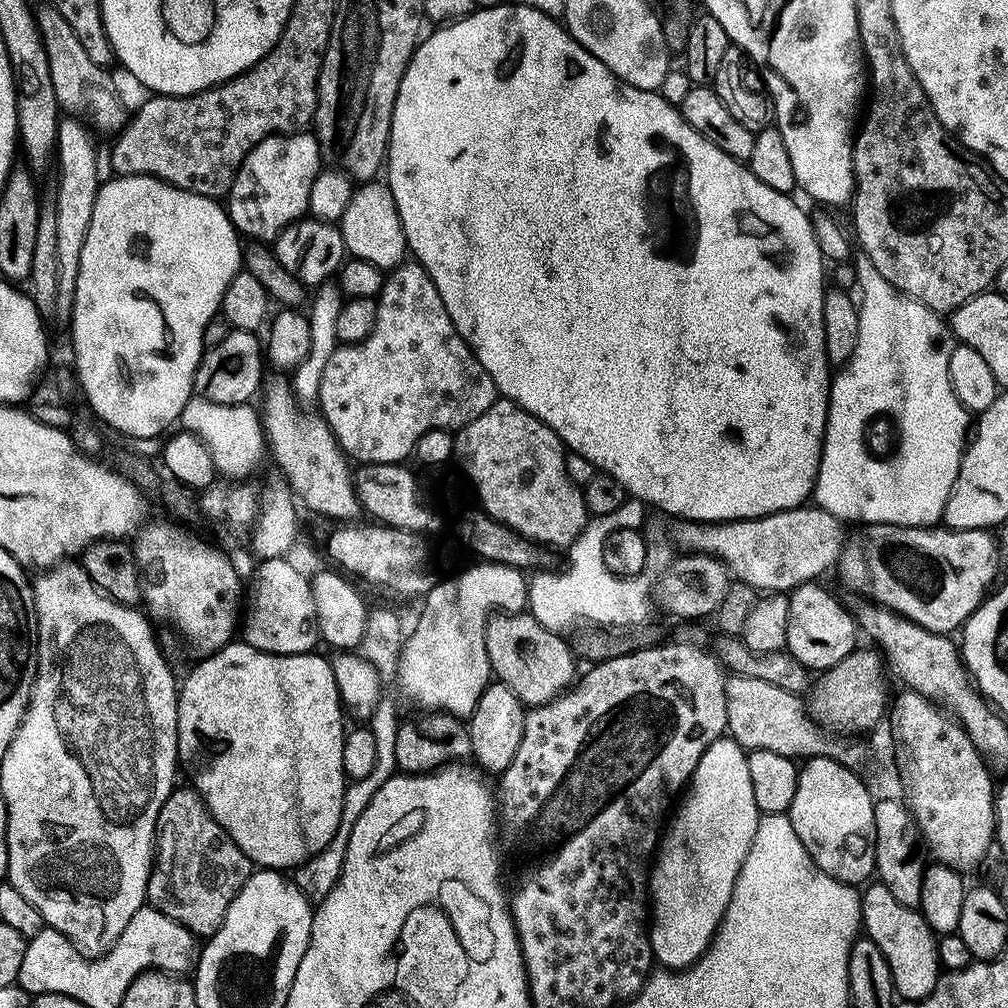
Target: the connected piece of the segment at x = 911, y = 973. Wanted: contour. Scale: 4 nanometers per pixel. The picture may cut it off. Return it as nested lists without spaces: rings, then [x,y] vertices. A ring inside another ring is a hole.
[[[872,882],[863,889],[860,897],[860,922],[863,935],[882,950],[886,966],[890,966],[897,997],[900,1000],[926,998],[926,994],[930,994],[940,981],[942,969],[936,949],[938,936],[924,920],[922,912],[902,906],[902,902],[898,902],[884,884]]]

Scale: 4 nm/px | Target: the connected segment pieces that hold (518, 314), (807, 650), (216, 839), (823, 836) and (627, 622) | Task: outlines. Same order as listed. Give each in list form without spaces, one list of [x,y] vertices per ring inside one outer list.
[[[497,2],[497,4],[495,4],[495,6],[493,6],[493,8],[477,8],[477,9],[476,9],[476,11],[475,11],[475,12],[472,12],[472,13],[470,13],[470,15],[469,15],[469,16],[467,16],[467,17],[466,17],[466,18],[462,18],[462,19],[461,19],[461,20],[454,20],[454,21],[451,21],[451,22],[449,22],[449,23],[447,23],[447,24],[445,24],[445,25],[443,25],[443,26],[440,26],[440,27],[437,27],[437,28],[436,28],[436,29],[435,29],[435,30],[432,30],[432,31],[436,31],[436,32],[432,32],[432,33],[430,33],[430,34],[429,34],[429,36],[428,36],[428,33],[427,33],[427,35],[425,35],[425,36],[424,36],[424,37],[423,37],[423,39],[421,39],[421,41],[420,41],[420,43],[419,43],[419,44],[417,44],[417,46],[416,46],[416,52],[415,52],[415,54],[413,54],[413,55],[412,55],[412,60],[411,60],[411,61],[410,61],[410,63],[408,63],[408,65],[407,65],[407,66],[406,66],[406,70],[405,70],[405,71],[404,71],[404,77],[403,77],[403,78],[402,78],[402,82],[401,82],[401,83],[400,83],[400,85],[399,85],[399,86],[398,86],[398,94],[397,94],[397,95],[396,95],[396,101],[395,101],[395,102],[394,102],[394,110],[393,110],[393,111],[392,111],[392,125],[391,125],[391,126],[390,126],[390,130],[389,130],[389,131],[388,131],[388,155],[387,155],[387,157],[386,157],[386,176],[387,176],[387,172],[388,172],[388,177],[386,177],[386,183],[387,183],[387,185],[388,185],[388,189],[390,189],[390,191],[391,191],[391,192],[392,192],[392,193],[393,193],[393,194],[394,194],[394,202],[395,202],[395,203],[396,203],[396,205],[397,205],[397,206],[398,206],[398,218],[399,218],[399,219],[400,219],[400,221],[401,221],[401,222],[402,222],[402,230],[403,230],[403,231],[404,231],[404,237],[405,237],[405,238],[406,238],[406,242],[407,242],[407,243],[408,243],[408,252],[409,252],[409,253],[411,253],[411,255],[412,255],[412,256],[413,256],[413,257],[414,257],[414,258],[415,258],[415,260],[417,260],[417,261],[418,261],[418,263],[419,263],[419,264],[421,264],[421,265],[422,265],[422,266],[423,266],[423,267],[424,267],[424,269],[425,269],[425,270],[427,270],[427,271],[428,271],[428,273],[429,273],[429,274],[430,274],[430,278],[431,278],[431,279],[432,279],[432,281],[433,281],[433,282],[434,282],[434,286],[438,286],[438,294],[442,294],[442,306],[446,306],[446,314],[450,314],[450,318],[451,318],[451,319],[452,319],[452,321],[453,321],[453,322],[454,322],[454,326],[455,326],[455,327],[456,327],[456,329],[457,329],[457,330],[458,330],[458,334],[462,334],[462,338],[463,338],[463,339],[464,339],[464,340],[465,340],[465,341],[466,341],[466,343],[467,343],[467,344],[468,344],[468,345],[469,345],[469,346],[471,346],[471,348],[472,348],[472,352],[473,352],[473,354],[474,354],[474,355],[475,355],[475,356],[476,356],[476,357],[477,357],[477,358],[478,358],[478,362],[482,362],[482,366],[483,366],[483,367],[484,367],[484,369],[485,369],[485,370],[486,370],[486,374],[490,374],[490,378],[494,378],[494,386],[495,386],[495,387],[496,387],[496,390],[497,390],[497,393],[499,393],[499,395],[500,395],[500,396],[501,396],[501,397],[503,397],[503,399],[506,399],[506,400],[512,400],[512,401],[513,401],[513,402],[515,402],[515,403],[516,403],[516,404],[517,404],[517,405],[518,405],[518,406],[522,406],[522,410],[526,410],[526,411],[527,411],[527,412],[529,412],[529,413],[530,413],[530,414],[534,414],[534,418],[538,418],[538,419],[539,419],[539,420],[541,420],[541,421],[542,421],[542,422],[546,422],[546,426],[550,426],[550,430],[554,430],[554,434],[558,434],[558,438],[559,438],[559,439],[560,439],[560,440],[561,440],[561,441],[562,441],[562,443],[564,443],[564,446],[565,446],[565,449],[567,449],[567,451],[568,451],[568,452],[569,452],[569,453],[572,453],[572,454],[575,454],[575,452],[577,452],[577,454],[578,454],[578,455],[580,455],[580,456],[581,456],[581,458],[582,458],[582,459],[584,459],[584,460],[589,460],[589,462],[590,462],[590,463],[592,463],[592,464],[593,464],[593,466],[594,466],[594,467],[593,467],[593,469],[596,469],[596,470],[599,470],[599,471],[601,471],[601,472],[605,472],[605,473],[606,473],[606,474],[610,474],[610,475],[611,475],[611,476],[613,476],[613,477],[614,477],[614,478],[618,478],[618,482],[622,482],[622,486],[623,486],[623,487],[624,487],[624,489],[626,489],[626,490],[627,490],[627,491],[628,491],[628,494],[629,494],[629,497],[632,497],[632,498],[635,498],[635,496],[637,496],[637,498],[638,498],[638,499],[640,499],[640,500],[645,500],[645,502],[646,502],[646,503],[648,503],[648,504],[653,504],[653,506],[654,506],[654,507],[656,507],[656,508],[661,508],[661,510],[662,510],[662,511],[664,511],[664,512],[669,512],[669,514],[670,514],[670,515],[672,515],[672,518],[679,518],[679,519],[681,519],[681,520],[699,520],[699,521],[700,521],[700,523],[702,523],[702,524],[722,524],[722,523],[725,523],[725,522],[727,522],[727,521],[730,521],[730,520],[757,520],[757,519],[758,519],[758,517],[759,517],[759,516],[769,516],[769,515],[770,515],[770,514],[774,514],[774,513],[775,513],[775,512],[785,512],[785,511],[786,511],[786,510],[790,510],[790,509],[791,509],[791,508],[799,508],[799,507],[801,507],[801,505],[803,505],[803,504],[804,504],[804,503],[805,503],[805,501],[807,501],[807,500],[804,500],[804,499],[806,499],[806,498],[807,498],[807,496],[808,496],[808,499],[809,499],[809,497],[811,497],[811,496],[812,496],[812,495],[813,495],[813,493],[815,493],[815,491],[816,491],[816,479],[817,479],[817,478],[818,478],[818,466],[819,466],[819,465],[820,465],[820,459],[821,459],[821,458],[822,458],[822,446],[823,446],[823,445],[824,445],[824,431],[825,431],[825,430],[826,430],[826,418],[827,418],[827,417],[828,417],[828,390],[829,390],[829,388],[831,388],[831,387],[832,387],[832,377],[833,377],[833,373],[832,373],[832,372],[831,372],[831,371],[830,371],[830,365],[829,365],[829,362],[828,362],[828,355],[827,355],[827,354],[826,354],[826,338],[825,338],[825,337],[824,337],[824,327],[823,327],[823,326],[822,326],[822,302],[823,302],[823,301],[824,301],[824,294],[825,294],[825,291],[826,291],[826,283],[825,283],[825,284],[824,284],[824,278],[825,278],[825,282],[826,282],[826,268],[825,268],[825,272],[824,272],[824,266],[826,266],[826,259],[825,259],[825,258],[824,258],[824,256],[823,256],[823,255],[822,255],[822,254],[821,254],[821,253],[820,253],[820,252],[819,252],[819,248],[818,248],[818,242],[816,242],[816,241],[815,241],[815,236],[814,236],[814,230],[813,230],[813,229],[812,229],[812,222],[811,222],[811,219],[810,219],[810,216],[809,216],[809,213],[808,213],[808,212],[807,212],[807,211],[806,211],[806,212],[805,212],[805,213],[804,213],[804,212],[803,212],[803,210],[802,210],[802,209],[800,209],[800,208],[799,208],[799,206],[798,206],[798,205],[796,205],[796,204],[795,204],[795,202],[794,202],[794,201],[792,201],[792,200],[791,200],[791,199],[792,199],[792,198],[793,198],[793,197],[792,197],[792,196],[791,196],[791,195],[789,195],[789,193],[786,193],[786,192],[779,192],[779,191],[778,191],[778,190],[774,190],[774,189],[771,189],[771,188],[770,188],[770,186],[766,186],[766,184],[765,184],[765,183],[764,183],[764,182],[762,182],[762,181],[759,181],[759,180],[758,180],[758,178],[756,178],[756,177],[755,177],[755,174],[753,174],[753,173],[752,173],[752,171],[751,171],[751,169],[750,169],[750,168],[749,168],[749,166],[748,166],[748,164],[747,164],[747,163],[744,163],[744,162],[741,162],[741,161],[739,161],[739,160],[735,160],[735,159],[734,159],[734,158],[730,158],[730,154],[726,154],[726,153],[725,153],[725,152],[724,152],[724,151],[722,151],[722,150],[718,150],[718,146],[714,146],[714,142],[706,142],[706,138],[702,138],[702,134],[698,134],[698,130],[694,130],[694,126],[690,126],[690,122],[686,122],[686,118],[685,118],[685,117],[684,117],[684,116],[681,116],[681,114],[680,114],[680,110],[679,110],[679,107],[677,107],[677,105],[674,105],[674,104],[671,104],[671,103],[670,103],[670,102],[666,102],[666,98],[662,98],[662,97],[661,97],[661,96],[660,96],[660,93],[659,93],[659,91],[654,91],[654,92],[647,92],[647,91],[646,91],[646,90],[638,90],[638,89],[637,89],[637,88],[635,88],[635,87],[634,87],[634,86],[630,86],[630,85],[629,85],[629,84],[624,84],[624,83],[622,83],[622,82],[621,82],[621,80],[619,80],[619,78],[617,78],[617,77],[616,77],[616,76],[615,76],[615,74],[614,74],[614,73],[612,73],[612,71],[610,71],[610,70],[609,70],[609,68],[605,68],[605,67],[603,67],[603,66],[602,66],[602,65],[601,65],[601,64],[600,64],[600,63],[599,63],[599,62],[598,62],[598,58],[594,58],[594,57],[593,57],[593,56],[590,56],[590,55],[589,55],[589,54],[588,54],[588,52],[587,52],[587,51],[586,51],[586,49],[585,49],[585,48],[583,48],[583,46],[582,46],[582,45],[580,45],[580,43],[579,43],[579,42],[578,42],[578,41],[577,41],[577,40],[575,40],[575,39],[574,39],[574,37],[572,37],[572,36],[571,36],[571,34],[570,34],[570,33],[569,33],[569,32],[568,32],[568,29],[567,29],[567,28],[565,28],[565,27],[564,27],[564,25],[563,25],[563,23],[561,23],[561,21],[560,21],[560,20],[559,20],[559,19],[557,19],[557,17],[554,17],[554,16],[548,16],[548,15],[547,15],[547,14],[546,14],[546,13],[544,13],[544,12],[543,12],[543,11],[542,11],[542,10],[538,10],[538,9],[534,9],[534,8],[531,8],[531,7],[530,7],[530,6],[528,6],[528,5],[522,5],[522,4],[520,4],[520,3],[519,3],[519,2],[513,2],[513,4],[504,4],[504,2]]]
[[[809,582],[799,584],[797,588],[787,593],[790,602],[790,618],[786,618],[786,651],[794,656],[798,662],[802,663],[809,670],[823,670],[842,662],[851,652],[858,647],[858,625],[856,617],[851,611],[848,612],[840,605],[840,600],[836,596],[831,596],[820,582]]]
[[[191,786],[180,787],[173,787],[166,802],[162,802],[162,810],[158,814],[154,859],[146,900],[151,907],[166,914],[166,918],[189,928],[198,938],[207,938],[213,936],[222,926],[230,902],[252,876],[254,865],[246,858],[246,854],[242,854],[234,838],[230,838],[230,834],[222,830],[199,792]]]
[[[825,756],[805,759],[798,771],[794,802],[786,813],[812,861],[849,886],[871,881],[876,871],[874,801],[867,783],[856,775],[853,769]]]
[[[607,516],[591,517],[588,525],[582,530],[582,534],[578,534],[578,538],[567,551],[568,569],[565,572],[540,570],[533,575],[536,577],[528,580],[528,608],[534,619],[542,622],[542,626],[546,626],[551,632],[563,633],[564,628],[578,623],[579,620],[585,620],[585,625],[599,626],[603,629],[628,629],[643,624],[649,619],[648,611],[654,608],[654,580],[653,578],[651,580],[651,575],[619,576],[610,574],[610,569],[606,567],[606,562],[602,558],[602,546],[608,535],[612,533],[613,527],[613,521]]]

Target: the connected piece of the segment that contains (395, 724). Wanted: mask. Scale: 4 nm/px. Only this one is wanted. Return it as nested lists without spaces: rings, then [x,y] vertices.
[[[388,690],[381,691],[380,700],[377,701],[376,707],[371,709],[370,712],[370,716],[372,716],[370,727],[374,734],[374,746],[378,746],[378,758],[374,762],[374,770],[370,770],[370,774],[366,778],[351,781],[345,787],[342,818],[334,838],[330,838],[328,845],[317,856],[311,856],[307,862],[295,869],[294,883],[302,890],[302,894],[308,897],[309,901],[319,902],[325,900],[330,894],[330,890],[334,890],[334,886],[342,874],[342,866],[346,858],[346,846],[350,842],[350,832],[354,830],[354,822],[358,822],[358,818],[362,818],[362,810],[366,810],[366,806],[370,806],[374,794],[378,794],[378,790],[384,783],[391,776],[397,775],[398,769],[396,767],[396,759],[394,758],[394,742],[398,738],[398,730],[400,729],[402,718],[396,714],[397,697],[393,696],[388,693]]]

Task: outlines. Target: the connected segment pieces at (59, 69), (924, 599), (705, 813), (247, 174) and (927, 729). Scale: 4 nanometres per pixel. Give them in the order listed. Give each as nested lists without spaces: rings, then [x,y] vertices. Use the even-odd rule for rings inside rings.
[[[44,2],[41,8],[35,9],[36,25],[42,38],[42,46],[46,46],[46,58],[50,62],[50,78],[54,82],[54,94],[58,98],[61,109],[65,113],[75,114],[87,121],[97,133],[119,133],[126,123],[124,104],[116,97],[114,89],[108,85],[108,76],[103,67],[90,62],[86,50],[82,50],[82,42],[70,30],[70,22],[58,14],[58,10],[50,2]]]
[[[869,524],[863,531],[864,540],[849,539],[847,543],[845,543],[843,552],[840,553],[838,573],[840,572],[841,582],[844,583],[850,591],[857,592],[857,594],[860,595],[860,598],[863,598],[865,601],[881,604],[883,608],[888,608],[890,611],[898,613],[899,616],[906,617],[907,620],[912,620],[918,626],[922,626],[931,632],[952,634],[957,630],[963,629],[964,623],[970,618],[970,614],[974,614],[974,610],[977,606],[979,606],[979,604],[989,595],[990,589],[993,587],[992,582],[996,578],[996,572],[998,573],[1001,569],[999,550],[997,548],[997,537],[986,528],[962,530],[961,528],[945,528],[943,526],[907,528],[906,526],[898,526],[897,524]]]
[[[731,738],[716,740],[704,751],[683,796],[684,801],[681,802],[676,817],[675,812],[671,817],[672,825],[670,820],[659,841],[658,851],[646,880],[650,889],[648,940],[652,943],[655,963],[664,970],[690,967],[710,946],[726,914],[726,906],[730,906],[734,882],[742,870],[742,862],[746,862],[750,842],[754,842],[754,830],[758,830],[762,815],[754,802],[748,752],[737,740]]]
[[[301,130],[287,134],[267,136],[258,146],[246,154],[246,158],[238,166],[236,177],[226,193],[226,211],[237,232],[247,234],[260,242],[275,241],[276,235],[288,224],[301,219],[308,212],[310,202],[310,186],[314,186],[314,178],[322,171],[322,157],[315,135],[311,131]]]
[[[904,690],[897,700],[895,697],[891,701],[890,727],[896,756],[894,767],[904,791],[902,800],[918,822],[931,859],[961,874],[974,871],[987,858],[988,851],[993,851],[996,838],[996,788],[989,765],[974,742],[970,742],[970,734],[966,734],[960,721],[918,692]]]

